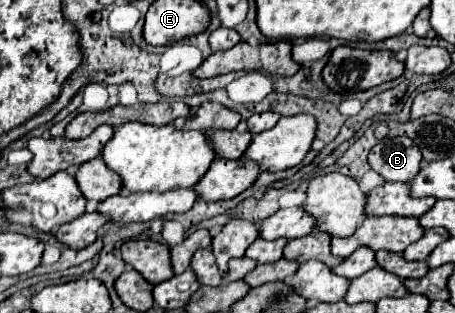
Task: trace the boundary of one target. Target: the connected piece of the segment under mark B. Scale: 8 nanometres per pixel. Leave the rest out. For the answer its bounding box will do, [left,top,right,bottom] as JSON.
[368,137,422,183]

